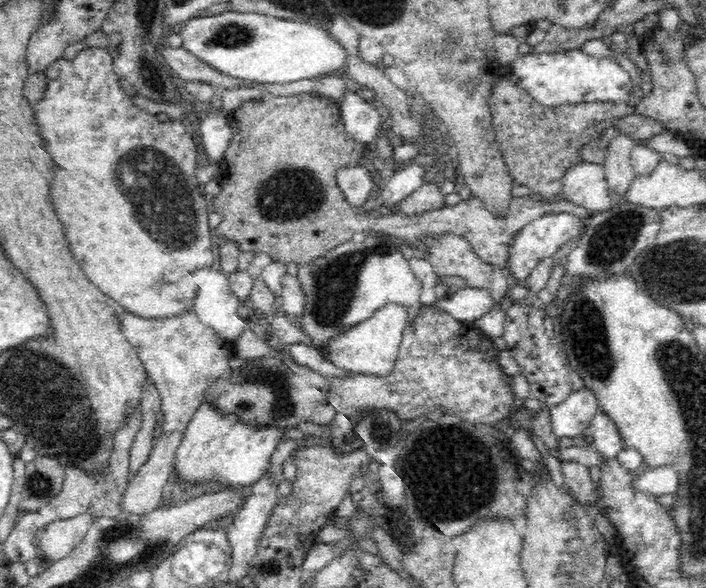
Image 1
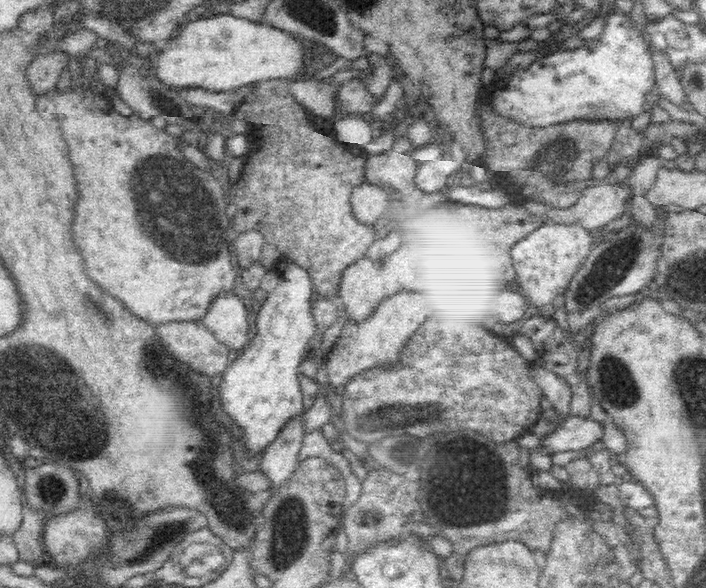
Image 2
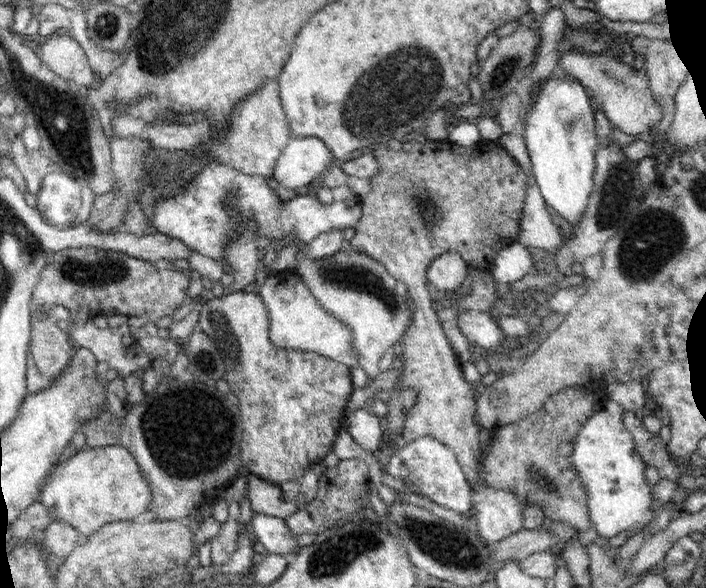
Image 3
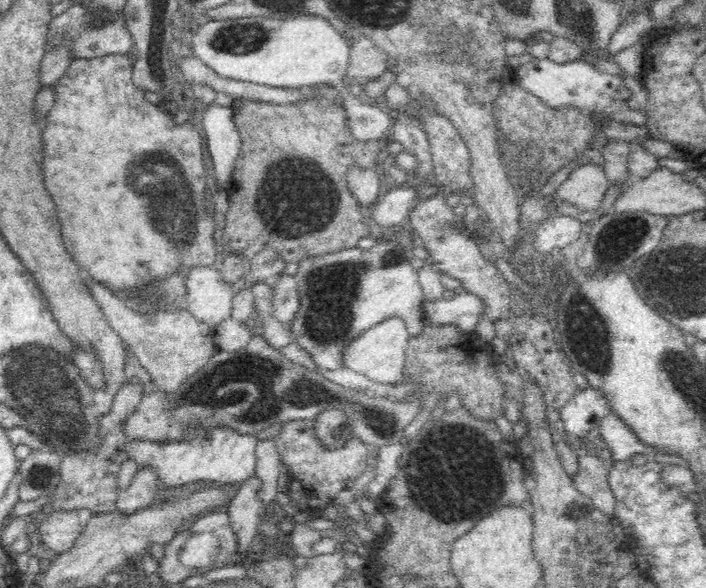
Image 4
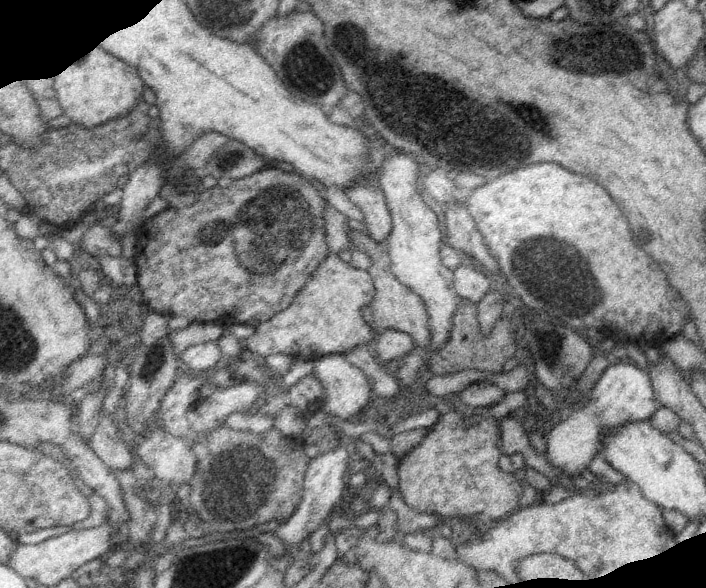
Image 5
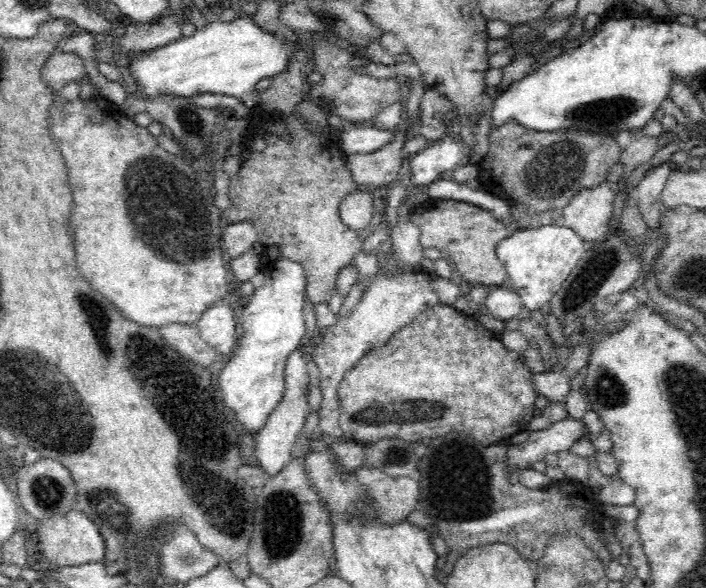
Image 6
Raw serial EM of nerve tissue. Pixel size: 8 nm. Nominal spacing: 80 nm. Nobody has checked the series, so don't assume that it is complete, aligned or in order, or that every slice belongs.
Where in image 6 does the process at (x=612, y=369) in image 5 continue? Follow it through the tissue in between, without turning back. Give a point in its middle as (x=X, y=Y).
(x=228, y=59)

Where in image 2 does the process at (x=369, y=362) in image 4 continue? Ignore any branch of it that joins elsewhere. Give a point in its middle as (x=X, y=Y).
(x=377, y=342)

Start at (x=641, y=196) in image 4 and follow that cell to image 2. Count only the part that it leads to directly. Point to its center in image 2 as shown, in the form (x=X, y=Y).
(x=690, y=191)

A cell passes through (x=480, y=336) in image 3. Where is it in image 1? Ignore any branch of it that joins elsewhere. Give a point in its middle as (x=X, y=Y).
(x=405, y=183)

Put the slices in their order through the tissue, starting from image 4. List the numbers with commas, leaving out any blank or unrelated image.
4, 1, 3, 2, 6, 5

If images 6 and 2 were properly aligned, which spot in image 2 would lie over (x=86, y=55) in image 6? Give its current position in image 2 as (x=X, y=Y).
(x=76, y=54)

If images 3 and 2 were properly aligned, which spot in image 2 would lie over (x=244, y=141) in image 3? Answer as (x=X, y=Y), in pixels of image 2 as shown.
(x=193, y=364)

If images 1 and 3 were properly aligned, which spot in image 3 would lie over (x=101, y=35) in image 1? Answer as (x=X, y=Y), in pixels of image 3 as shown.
(x=545, y=3)

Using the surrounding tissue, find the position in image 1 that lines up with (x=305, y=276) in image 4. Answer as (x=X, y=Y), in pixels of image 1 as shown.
(x=302, y=269)

